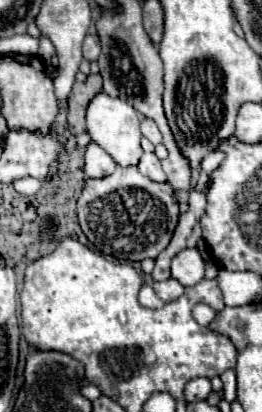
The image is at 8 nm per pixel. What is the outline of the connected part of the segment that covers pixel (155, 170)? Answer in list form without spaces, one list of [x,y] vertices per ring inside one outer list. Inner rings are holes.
[[[142,138],[142,146],[144,146],[144,154],[140,158],[140,164],[138,164],[138,170],[148,176],[150,180],[156,180],[156,182],[164,182],[166,180],[166,174],[162,172],[162,166],[160,166],[160,160],[156,158],[154,150],[152,150],[152,144]]]

